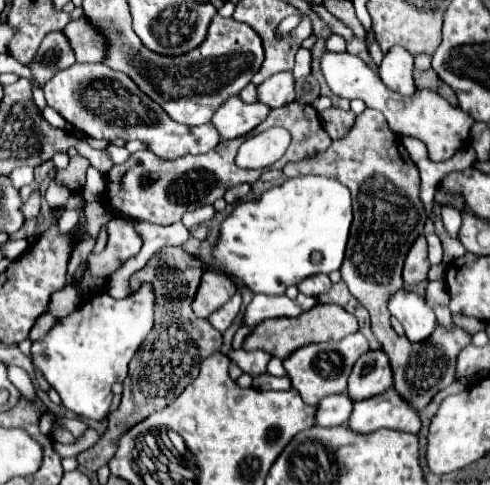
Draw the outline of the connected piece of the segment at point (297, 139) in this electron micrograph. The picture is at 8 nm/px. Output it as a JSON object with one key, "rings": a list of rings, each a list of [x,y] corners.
{"rings":[[[291,102],[291,104],[283,106],[281,110],[271,110],[267,120],[263,120],[249,134],[255,136],[273,126],[283,126],[283,128],[289,128],[289,132],[291,132],[291,144],[289,144],[287,152],[281,156],[281,160],[275,162],[275,168],[279,168],[279,170],[287,162],[305,160],[305,156],[315,156],[317,152],[323,152],[325,148],[329,148],[331,138],[321,128],[317,110],[309,104]]]}

